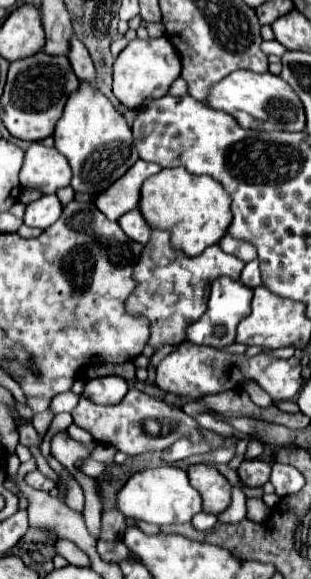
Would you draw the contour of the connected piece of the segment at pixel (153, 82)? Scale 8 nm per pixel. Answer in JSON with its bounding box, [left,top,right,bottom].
[114,37,182,109]

